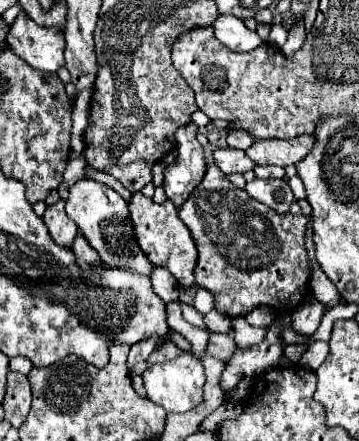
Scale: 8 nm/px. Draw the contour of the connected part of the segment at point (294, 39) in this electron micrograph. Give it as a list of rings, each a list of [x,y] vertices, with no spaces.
[[[298,22],[296,26],[292,26],[292,28],[290,28],[290,32],[288,32],[288,40],[286,40],[286,44],[280,48],[280,52],[282,52],[286,58],[292,58],[292,56],[294,56],[294,52],[302,48],[304,38],[306,38],[304,24],[302,24],[302,22]]]

